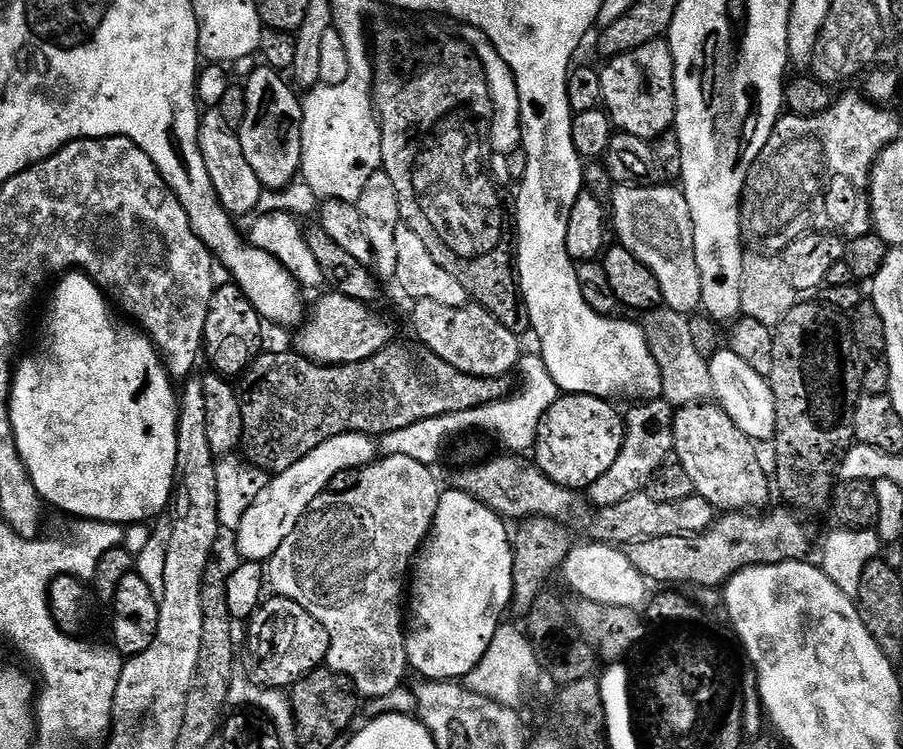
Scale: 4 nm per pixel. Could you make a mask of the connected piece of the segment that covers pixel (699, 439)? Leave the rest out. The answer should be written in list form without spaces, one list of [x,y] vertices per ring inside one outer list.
[[[719,403],[681,407],[675,413],[672,430],[675,459],[686,466],[686,474],[696,487],[695,495],[706,498],[717,510],[760,510],[772,492],[774,496],[769,473],[764,473],[764,464],[756,453],[757,445],[731,421]]]

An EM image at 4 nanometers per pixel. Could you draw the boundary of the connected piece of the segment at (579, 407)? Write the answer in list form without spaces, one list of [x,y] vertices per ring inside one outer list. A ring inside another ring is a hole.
[[[561,395],[542,417],[534,447],[534,463],[563,488],[588,490],[618,458],[626,420],[615,403],[592,396]]]

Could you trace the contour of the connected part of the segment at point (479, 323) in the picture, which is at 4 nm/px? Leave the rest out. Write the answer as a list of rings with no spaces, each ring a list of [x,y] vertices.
[[[474,302],[461,306],[458,308],[458,314],[454,316],[454,320],[448,320],[448,322],[454,322],[454,328],[452,328],[452,324],[446,324],[450,344],[440,346],[441,360],[446,361],[447,364],[464,373],[480,377],[505,376],[519,365],[522,357],[519,337],[513,332],[505,330],[498,320],[480,304]]]

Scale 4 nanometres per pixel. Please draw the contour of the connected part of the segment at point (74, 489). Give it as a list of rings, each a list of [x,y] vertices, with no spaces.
[[[73,270],[63,277],[59,281],[60,285],[56,288],[56,293],[52,296],[52,305],[48,308],[48,317],[44,320],[44,337],[40,340],[40,345],[37,346],[36,352],[32,352],[20,365],[17,366],[16,372],[14,368],[14,375],[12,376],[12,390],[8,397],[8,403],[6,405],[8,409],[8,419],[12,426],[12,433],[16,439],[16,452],[20,455],[21,462],[26,466],[28,476],[32,479],[32,485],[35,486],[36,492],[39,493],[41,501],[45,505],[57,508],[60,512],[69,512],[72,516],[81,516],[81,521],[84,522],[99,522],[101,524],[119,524],[121,526],[129,526],[128,524],[140,524],[143,520],[150,520],[149,522],[155,521],[157,517],[161,515],[159,513],[169,507],[170,501],[174,496],[174,485],[178,480],[178,470],[176,472],[176,463],[180,460],[180,432],[176,429],[176,423],[179,422],[180,416],[176,413],[176,392],[172,389],[173,377],[170,375],[168,368],[165,365],[165,361],[162,359],[160,352],[158,351],[152,340],[135,323],[127,322],[123,324],[122,321],[116,320],[116,316],[112,313],[113,305],[110,303],[109,297],[101,291],[99,285],[92,280],[92,278],[86,272],[79,270]]]

